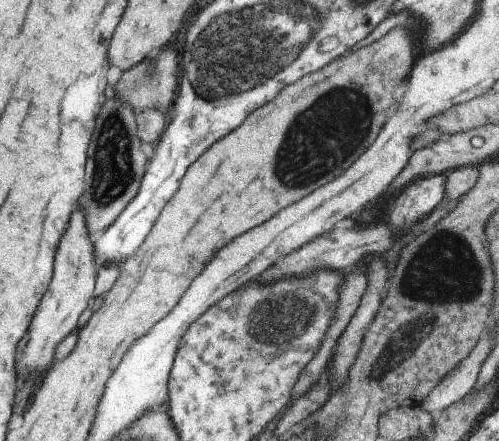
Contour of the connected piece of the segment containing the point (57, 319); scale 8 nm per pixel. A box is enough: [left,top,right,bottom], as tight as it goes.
[24,207,97,380]

